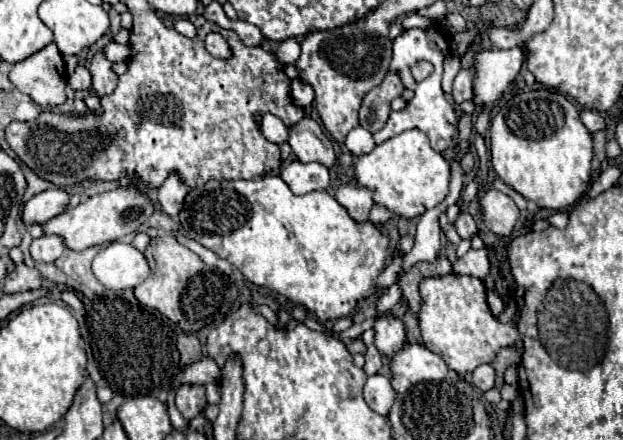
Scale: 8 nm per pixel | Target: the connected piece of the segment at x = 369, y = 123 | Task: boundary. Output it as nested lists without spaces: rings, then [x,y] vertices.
[[[388,74],[384,82],[370,90],[362,102],[360,108],[360,126],[366,128],[368,132],[378,132],[390,114],[390,100],[394,96],[400,96],[404,92],[404,86],[396,74]]]

